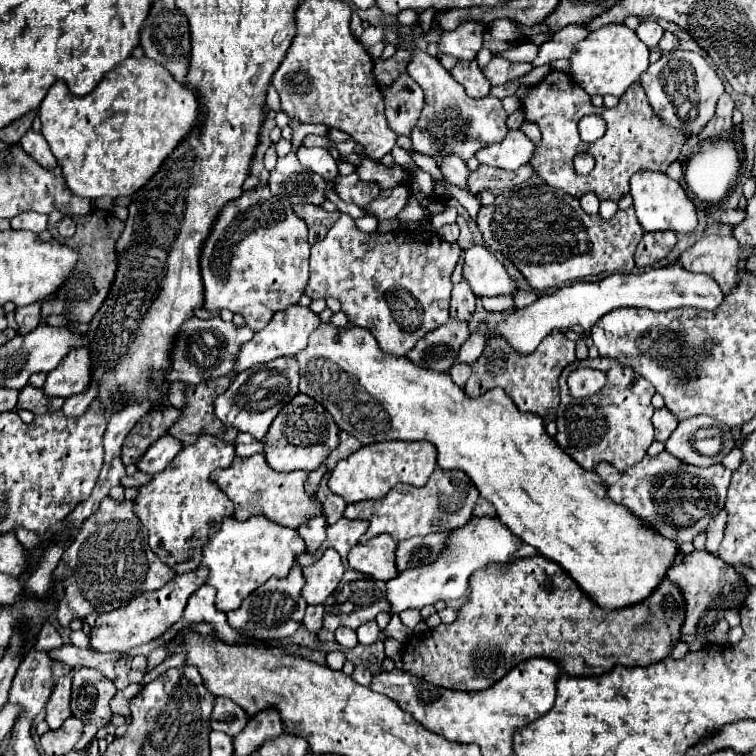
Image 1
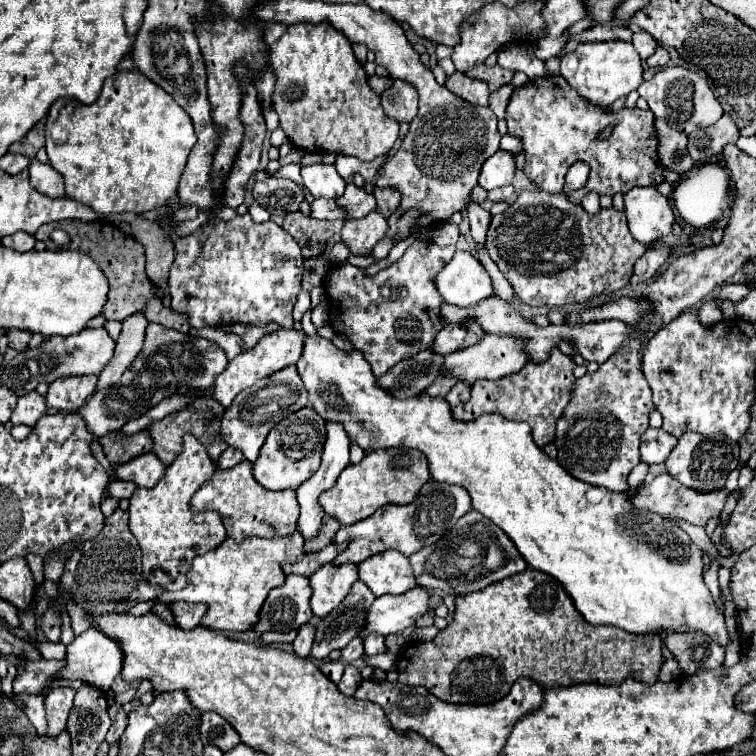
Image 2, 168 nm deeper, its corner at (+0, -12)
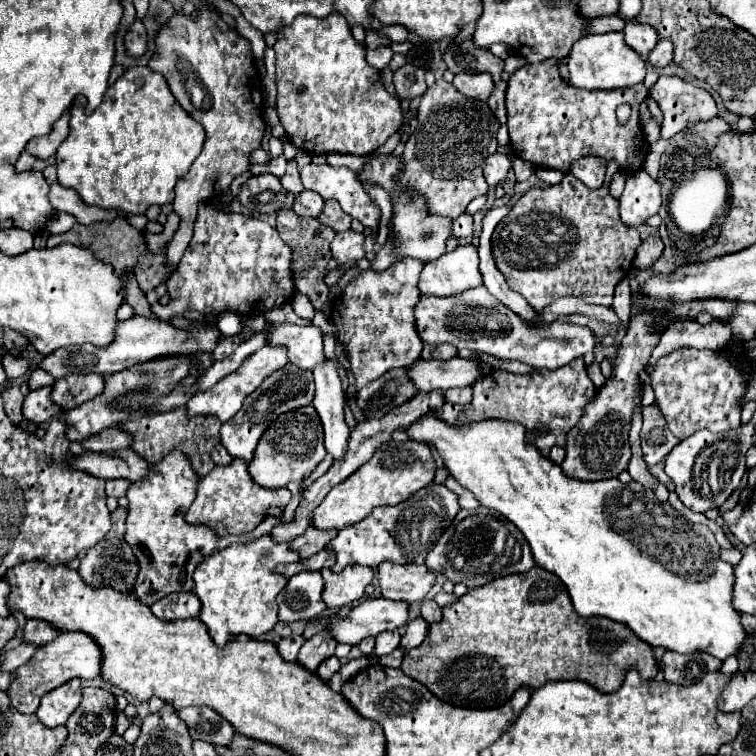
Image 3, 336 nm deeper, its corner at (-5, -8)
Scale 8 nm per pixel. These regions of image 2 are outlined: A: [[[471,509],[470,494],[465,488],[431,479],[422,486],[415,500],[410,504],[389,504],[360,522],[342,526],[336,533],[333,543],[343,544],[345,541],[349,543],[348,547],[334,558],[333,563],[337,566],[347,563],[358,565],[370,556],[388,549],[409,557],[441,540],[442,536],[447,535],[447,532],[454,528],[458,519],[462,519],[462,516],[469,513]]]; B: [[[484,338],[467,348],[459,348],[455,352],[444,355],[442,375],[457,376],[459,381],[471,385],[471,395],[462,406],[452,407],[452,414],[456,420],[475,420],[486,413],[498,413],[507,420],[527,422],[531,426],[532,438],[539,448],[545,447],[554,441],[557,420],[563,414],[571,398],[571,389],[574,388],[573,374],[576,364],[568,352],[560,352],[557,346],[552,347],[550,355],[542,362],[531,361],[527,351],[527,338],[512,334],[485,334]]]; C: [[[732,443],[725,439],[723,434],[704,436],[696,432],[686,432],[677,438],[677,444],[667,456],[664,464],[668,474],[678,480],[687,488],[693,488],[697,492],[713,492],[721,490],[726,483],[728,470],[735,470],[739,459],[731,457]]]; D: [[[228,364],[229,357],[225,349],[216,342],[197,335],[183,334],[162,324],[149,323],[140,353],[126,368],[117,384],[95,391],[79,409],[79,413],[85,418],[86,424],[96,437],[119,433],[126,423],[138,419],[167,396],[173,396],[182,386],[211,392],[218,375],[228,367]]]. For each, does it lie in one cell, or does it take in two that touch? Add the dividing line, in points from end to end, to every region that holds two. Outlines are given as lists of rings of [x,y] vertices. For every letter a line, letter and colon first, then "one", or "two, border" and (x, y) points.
A: one
B: two, border (531, 361), (519, 370), (503, 375), (495, 380), (480, 378), (473, 386)
C: one
D: one

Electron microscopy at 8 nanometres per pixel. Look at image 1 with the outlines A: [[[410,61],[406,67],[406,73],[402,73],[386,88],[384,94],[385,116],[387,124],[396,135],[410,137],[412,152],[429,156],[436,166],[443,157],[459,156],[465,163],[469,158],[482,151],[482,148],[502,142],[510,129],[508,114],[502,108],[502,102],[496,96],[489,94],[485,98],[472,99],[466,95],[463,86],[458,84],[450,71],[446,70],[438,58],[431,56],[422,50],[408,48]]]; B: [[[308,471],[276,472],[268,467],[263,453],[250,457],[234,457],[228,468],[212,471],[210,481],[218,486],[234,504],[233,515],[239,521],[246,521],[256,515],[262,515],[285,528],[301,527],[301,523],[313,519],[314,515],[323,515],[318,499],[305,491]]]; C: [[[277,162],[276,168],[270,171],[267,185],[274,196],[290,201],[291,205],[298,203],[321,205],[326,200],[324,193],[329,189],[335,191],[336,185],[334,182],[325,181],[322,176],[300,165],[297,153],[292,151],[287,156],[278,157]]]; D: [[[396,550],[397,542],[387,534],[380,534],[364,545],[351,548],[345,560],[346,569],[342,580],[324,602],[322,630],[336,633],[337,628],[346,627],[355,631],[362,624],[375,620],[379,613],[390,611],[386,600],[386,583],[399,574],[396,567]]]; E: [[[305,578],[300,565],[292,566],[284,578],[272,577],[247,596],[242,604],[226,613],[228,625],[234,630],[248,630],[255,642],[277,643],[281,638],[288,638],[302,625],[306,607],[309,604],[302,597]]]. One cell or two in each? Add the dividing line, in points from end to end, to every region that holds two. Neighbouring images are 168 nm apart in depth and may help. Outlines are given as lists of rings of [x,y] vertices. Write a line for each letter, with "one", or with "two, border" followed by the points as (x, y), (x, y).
A: two, border (406, 73), (424, 94), (423, 106), (417, 121), (410, 131), (410, 136)
B: one
C: one
D: two, border (346, 568), (361, 571), (375, 579), (387, 582)
E: one

